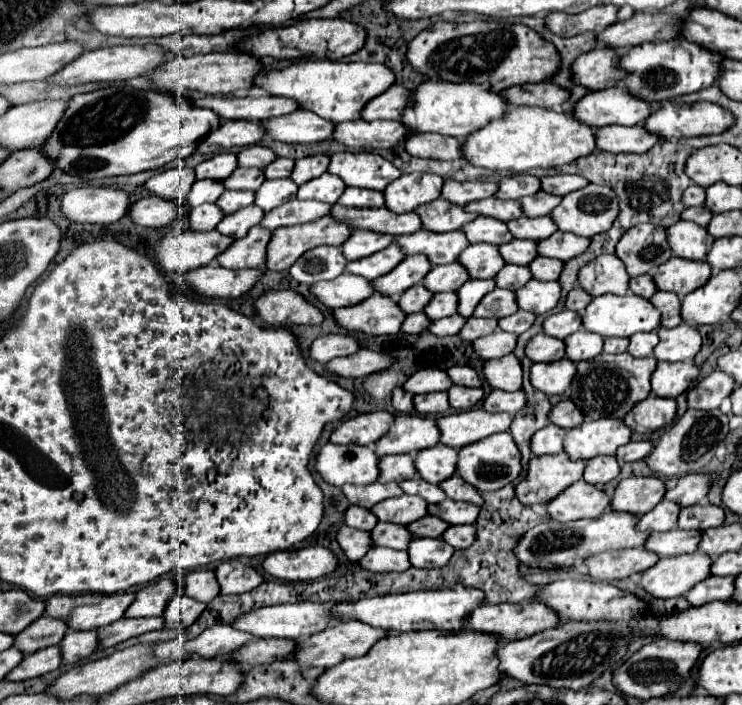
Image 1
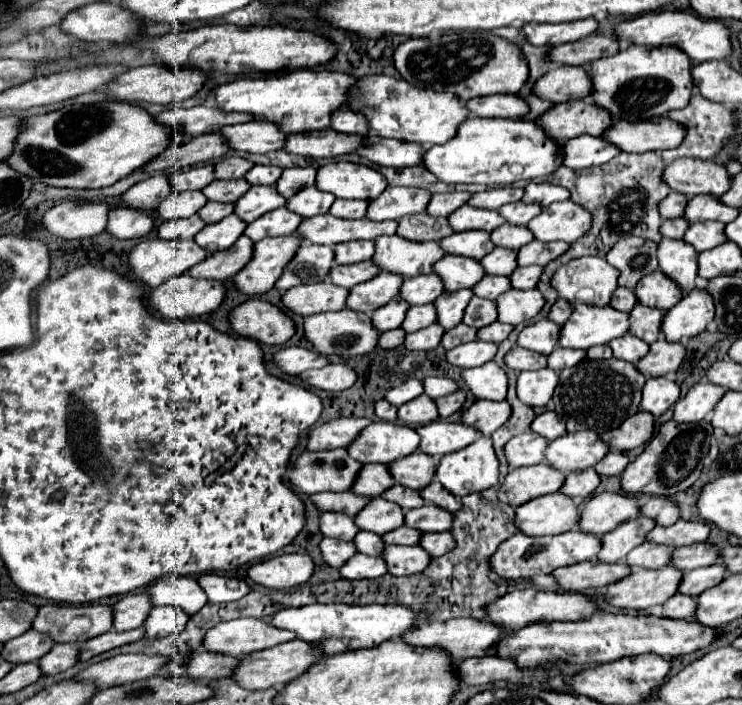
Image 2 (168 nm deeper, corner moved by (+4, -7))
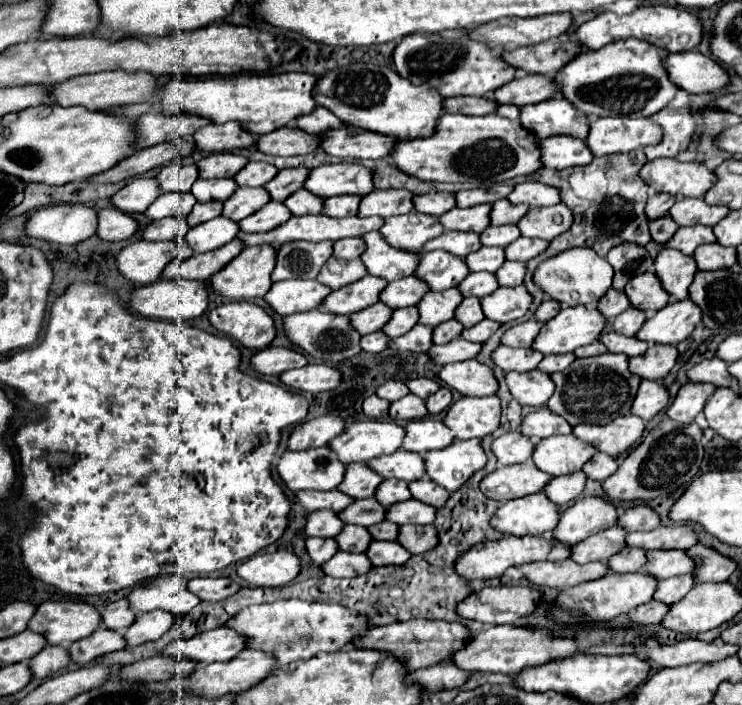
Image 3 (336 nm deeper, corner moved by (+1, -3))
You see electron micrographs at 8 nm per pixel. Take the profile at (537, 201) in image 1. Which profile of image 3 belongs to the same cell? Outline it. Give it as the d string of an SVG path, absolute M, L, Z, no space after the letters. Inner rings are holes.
M504 199L504 201L496 201L496 203L492 205L490 223L492 223L492 225L516 223L516 221L520 221L520 219L526 215L528 209L530 209L528 205L514 205L514 203L510 203L508 199Z

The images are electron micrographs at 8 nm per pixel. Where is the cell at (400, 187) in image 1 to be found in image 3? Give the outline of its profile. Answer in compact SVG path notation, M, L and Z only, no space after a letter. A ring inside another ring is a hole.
M376 189L368 193L368 197L362 197L358 217L392 217L392 215L404 215L414 209L412 205L414 193L408 193L408 189Z

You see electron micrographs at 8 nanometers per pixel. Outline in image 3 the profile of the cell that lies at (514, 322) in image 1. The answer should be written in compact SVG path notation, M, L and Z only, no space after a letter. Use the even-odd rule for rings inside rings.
M484 319L484 321L480 321L478 325L466 329L466 331L462 333L462 337L468 339L468 341L484 343L484 341L488 341L488 339L496 333L498 327L500 327L500 323L496 323L496 321L492 321L492 319Z

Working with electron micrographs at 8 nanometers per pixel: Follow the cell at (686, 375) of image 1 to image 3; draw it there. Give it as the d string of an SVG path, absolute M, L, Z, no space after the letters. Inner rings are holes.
M642 379L640 389L636 393L636 401L632 405L632 413L642 417L644 421L650 421L668 403L670 403L670 393L668 393L668 389L660 381Z

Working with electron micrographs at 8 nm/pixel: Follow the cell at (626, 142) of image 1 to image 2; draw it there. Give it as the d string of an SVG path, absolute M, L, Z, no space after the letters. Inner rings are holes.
M581 135L565 141L563 145L563 163L569 169L589 169L607 163L611 157L621 153L617 147L609 145L601 137Z

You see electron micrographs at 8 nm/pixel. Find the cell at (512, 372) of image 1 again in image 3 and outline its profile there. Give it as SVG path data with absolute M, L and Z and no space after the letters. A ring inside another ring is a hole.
M476 359L444 365L440 371L440 379L448 387L460 391L462 395L484 397L484 395L496 395L498 389L498 381L494 377L492 367Z

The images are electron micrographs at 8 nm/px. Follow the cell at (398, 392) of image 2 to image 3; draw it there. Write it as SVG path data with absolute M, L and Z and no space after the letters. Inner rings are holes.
M386 381L384 385L380 385L378 389L376 389L376 395L378 397L384 397L386 401L398 401L400 397L404 397L408 393L408 387L406 387L406 383L402 383L402 381Z

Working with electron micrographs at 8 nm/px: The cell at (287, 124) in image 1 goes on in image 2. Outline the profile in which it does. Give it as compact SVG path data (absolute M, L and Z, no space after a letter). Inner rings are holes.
M247 121L239 125L229 125L219 131L225 137L229 149L245 153L271 153L283 147L285 135L277 125L267 121Z

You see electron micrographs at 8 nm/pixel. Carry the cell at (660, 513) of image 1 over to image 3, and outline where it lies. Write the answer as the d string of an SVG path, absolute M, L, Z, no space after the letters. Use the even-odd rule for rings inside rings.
M622 527L604 529L578 545L572 547L572 559L576 563L590 563L590 561L608 561L612 555L620 553L626 547L626 531Z

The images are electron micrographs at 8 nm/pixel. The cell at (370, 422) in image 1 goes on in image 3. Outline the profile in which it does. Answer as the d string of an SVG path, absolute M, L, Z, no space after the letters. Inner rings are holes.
M332 415L330 417L316 417L312 421L304 421L304 423L294 427L294 431L288 439L288 447L292 451L322 447L322 445L328 445L340 433L344 433L344 429L346 429L346 423L338 415L334 415L334 417Z

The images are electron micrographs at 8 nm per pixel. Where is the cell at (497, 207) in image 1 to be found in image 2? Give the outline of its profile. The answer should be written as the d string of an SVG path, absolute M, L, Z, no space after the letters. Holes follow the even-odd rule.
M463 205L461 209L457 209L457 213L451 213L447 221L453 231L471 231L471 229L493 231L505 223L505 219L497 211L475 209L471 205Z

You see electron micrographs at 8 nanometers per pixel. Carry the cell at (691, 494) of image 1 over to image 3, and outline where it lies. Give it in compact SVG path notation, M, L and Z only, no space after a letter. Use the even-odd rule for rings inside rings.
M648 503L632 505L620 515L618 525L628 529L628 533L630 531L652 531L660 525L660 515Z

